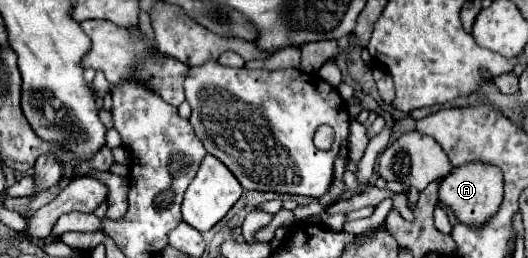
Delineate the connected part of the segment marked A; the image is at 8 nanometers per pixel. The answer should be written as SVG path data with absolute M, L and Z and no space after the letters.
M476 160L476 164L462 164L456 166L448 176L444 176L444 180L440 182L440 202L450 206L458 220L464 224L482 224L486 222L490 216L496 214L500 202L502 202L502 176L500 176L500 168L492 166L492 164L484 164L482 160Z

